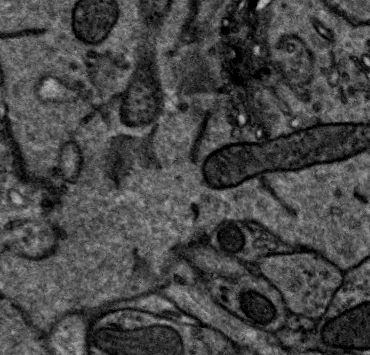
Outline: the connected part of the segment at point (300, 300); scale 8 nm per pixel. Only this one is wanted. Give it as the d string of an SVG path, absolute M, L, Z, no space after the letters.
M313 251L272 254L259 258L255 264L260 274L279 291L289 313L316 321L326 312L344 277L337 266Z

